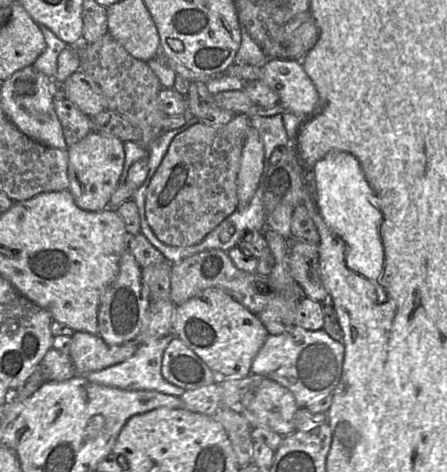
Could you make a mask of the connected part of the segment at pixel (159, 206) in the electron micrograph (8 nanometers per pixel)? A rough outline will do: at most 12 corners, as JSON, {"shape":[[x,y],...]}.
{"shape":[[249,117],[173,138],[145,198],[162,243],[235,211]]}

